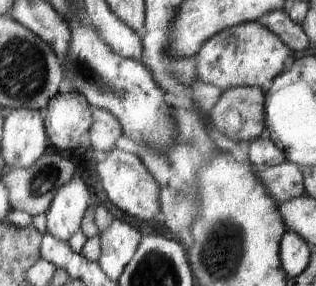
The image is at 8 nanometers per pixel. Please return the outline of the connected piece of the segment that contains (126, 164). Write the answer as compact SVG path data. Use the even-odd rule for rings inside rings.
M115 147L108 152L104 161L97 161L97 171L99 171L99 179L103 181L105 193L111 203L121 211L125 211L127 215L137 217L141 221L151 221L155 219L157 213L162 211L161 188L158 180L151 175L150 170L137 154Z

